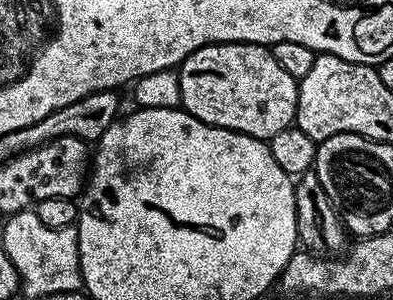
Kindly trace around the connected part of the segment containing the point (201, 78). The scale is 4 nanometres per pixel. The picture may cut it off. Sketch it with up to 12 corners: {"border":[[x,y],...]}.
{"border":[[226,41],[178,66],[180,105],[267,139],[298,81],[263,45]]}

